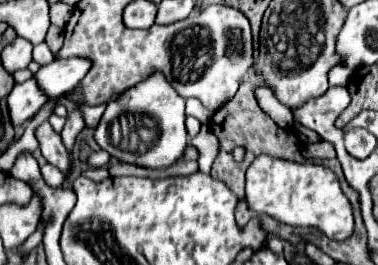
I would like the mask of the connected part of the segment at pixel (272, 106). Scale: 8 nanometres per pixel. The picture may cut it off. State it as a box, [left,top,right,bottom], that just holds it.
[255,88,293,128]

